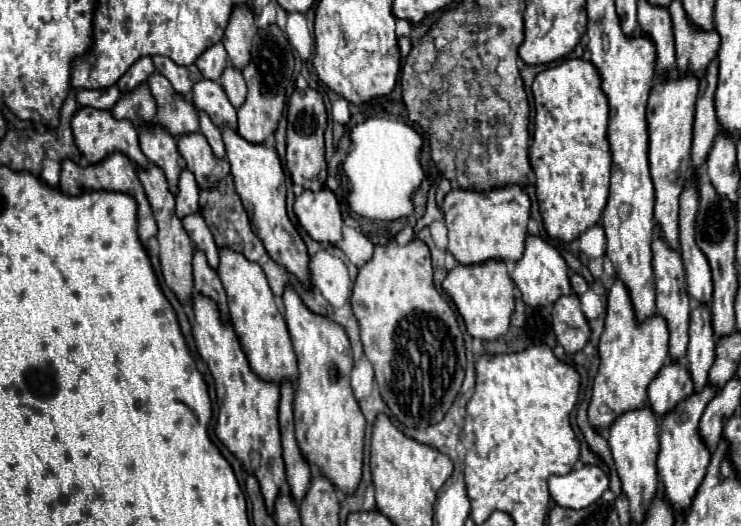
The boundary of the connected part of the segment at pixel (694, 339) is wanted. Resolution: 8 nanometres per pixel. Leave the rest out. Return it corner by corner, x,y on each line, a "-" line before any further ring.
698,305
690,319
690,343
688,343
688,371
692,371
694,389
700,391
708,383
708,371
712,367
712,355
716,355
716,337
712,331
710,309

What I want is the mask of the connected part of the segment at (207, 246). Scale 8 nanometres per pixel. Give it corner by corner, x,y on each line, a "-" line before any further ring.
188,215
182,219
184,223
184,229
188,233
188,237
192,239
192,243
206,253
206,259
208,259
208,265
212,269
218,269
218,249
216,249
216,243
212,239
212,233
210,229
206,227
204,219
200,215

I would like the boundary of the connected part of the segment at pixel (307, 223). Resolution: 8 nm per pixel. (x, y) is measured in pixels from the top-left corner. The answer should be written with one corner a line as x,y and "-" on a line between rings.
322,189
318,193
314,193
314,191
302,191
302,195
296,197
294,213
298,217
300,227
314,241
324,243
324,245
336,245
342,239
342,215
340,215
340,207
338,207
338,201
336,201
336,197
334,197
332,191
328,191
328,189

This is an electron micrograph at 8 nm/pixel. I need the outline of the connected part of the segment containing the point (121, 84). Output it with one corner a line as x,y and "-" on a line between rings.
142,57
138,59
128,71
126,75
118,81
118,89
124,91
132,91
132,87
140,87
140,83
146,83
148,77
154,73
154,65
150,57

